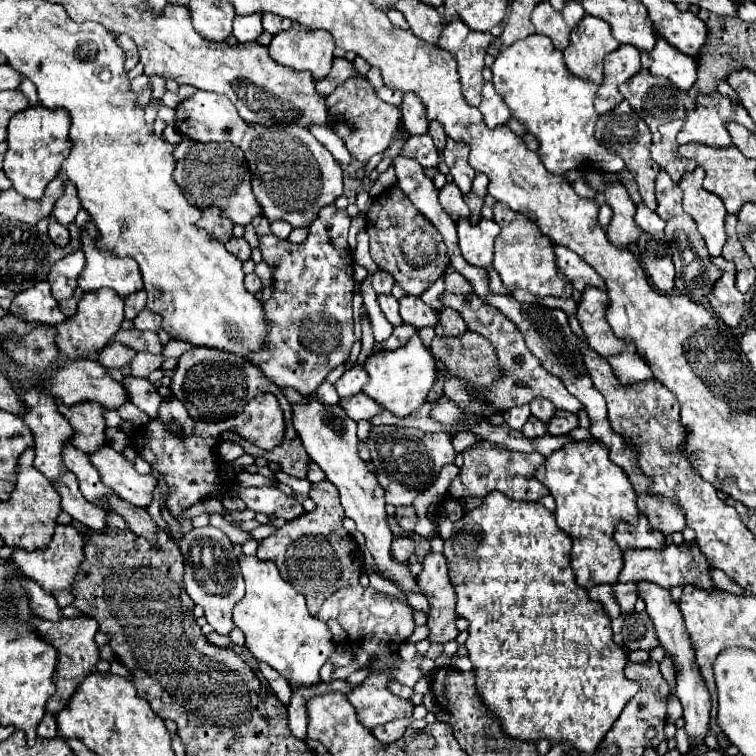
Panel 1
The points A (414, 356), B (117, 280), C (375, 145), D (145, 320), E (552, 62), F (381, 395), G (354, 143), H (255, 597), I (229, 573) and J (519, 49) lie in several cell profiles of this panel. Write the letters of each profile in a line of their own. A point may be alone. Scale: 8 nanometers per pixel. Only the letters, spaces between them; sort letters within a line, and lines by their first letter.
A F
B
C G
D
E J
H
I

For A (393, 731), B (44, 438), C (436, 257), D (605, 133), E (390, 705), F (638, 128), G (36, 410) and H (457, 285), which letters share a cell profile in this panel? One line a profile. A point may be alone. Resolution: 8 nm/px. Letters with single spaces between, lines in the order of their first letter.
A
B G
C
D F
E
H

